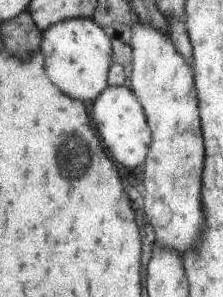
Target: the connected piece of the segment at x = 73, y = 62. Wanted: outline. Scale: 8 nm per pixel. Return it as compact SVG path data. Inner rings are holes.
M75 18L60 21L42 31L41 53L46 57L46 73L64 94L92 104L109 83L109 65L112 64L112 43L107 33L93 18Z

